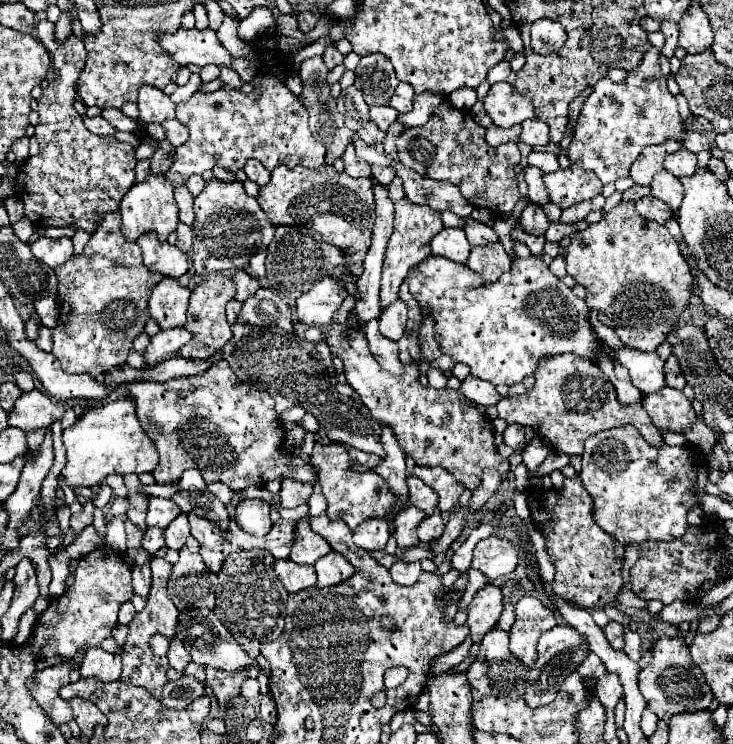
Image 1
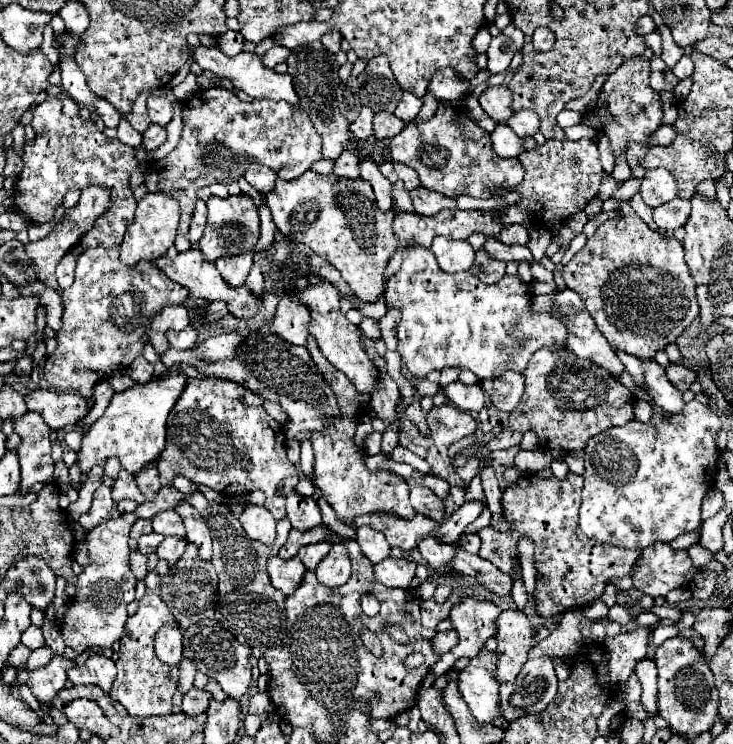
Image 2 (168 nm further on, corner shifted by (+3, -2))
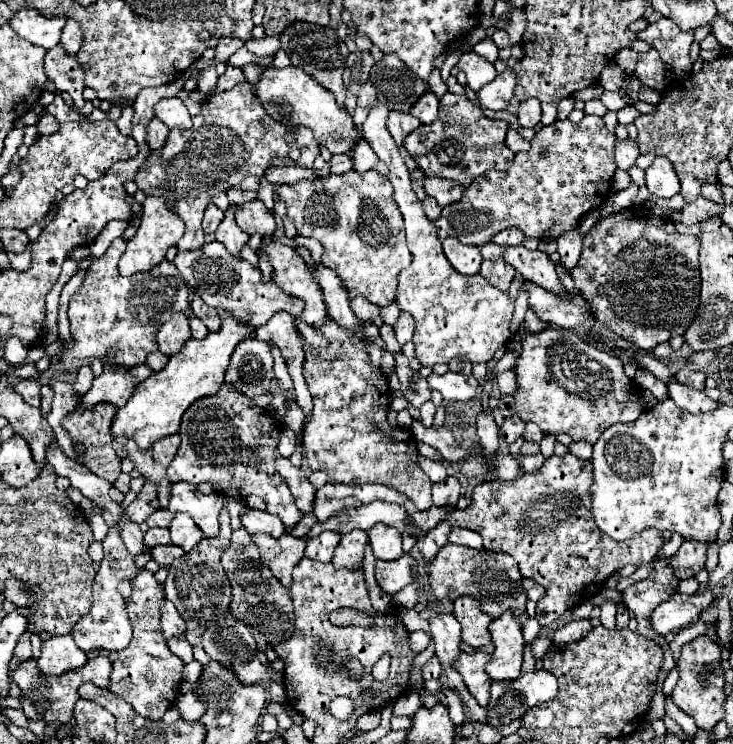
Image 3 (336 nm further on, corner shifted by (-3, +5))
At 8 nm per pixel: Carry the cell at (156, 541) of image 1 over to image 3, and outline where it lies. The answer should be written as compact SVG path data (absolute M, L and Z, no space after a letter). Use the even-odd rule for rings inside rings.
M149 529L145 533L145 543L149 547L155 547L155 545L169 545L171 543L171 537L169 537L169 529Z

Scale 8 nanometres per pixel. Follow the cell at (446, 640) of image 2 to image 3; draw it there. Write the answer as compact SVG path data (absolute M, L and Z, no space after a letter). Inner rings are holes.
M433 655L433 657L427 661L427 665L423 667L423 679L425 679L425 681L429 681L429 679L439 679L439 673L441 673L441 663L439 663L439 659Z

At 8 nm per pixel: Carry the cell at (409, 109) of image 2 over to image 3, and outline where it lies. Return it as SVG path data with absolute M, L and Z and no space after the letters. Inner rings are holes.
M427 91L413 107L411 107L411 115L417 117L421 123L433 123L437 119L439 113L439 99Z

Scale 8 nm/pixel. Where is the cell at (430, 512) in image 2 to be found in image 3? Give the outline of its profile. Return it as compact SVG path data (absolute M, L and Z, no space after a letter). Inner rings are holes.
M447 477L443 483L433 485L433 503L439 507L449 507L455 505L459 495L461 495L461 485L457 477Z

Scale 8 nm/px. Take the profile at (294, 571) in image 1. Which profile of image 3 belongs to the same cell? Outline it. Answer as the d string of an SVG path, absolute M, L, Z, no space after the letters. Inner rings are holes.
M285 533L281 537L271 535L251 535L251 541L259 547L261 561L271 569L271 573L285 585L291 585L291 571L303 559L307 541Z

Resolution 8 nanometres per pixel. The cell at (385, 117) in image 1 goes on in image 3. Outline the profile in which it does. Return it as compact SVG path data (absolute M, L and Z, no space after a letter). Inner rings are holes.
M391 111L389 121L387 121L387 127L389 127L389 133L393 135L395 143L397 143L397 145L403 145L405 137L407 137L411 131L419 129L421 123L419 123L419 119L415 119L411 113Z

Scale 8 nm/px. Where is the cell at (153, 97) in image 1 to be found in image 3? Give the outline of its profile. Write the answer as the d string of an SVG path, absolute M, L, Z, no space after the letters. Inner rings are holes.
M171 97L171 99L161 99L155 105L155 117L161 119L169 129L187 129L191 127L191 115L187 111L187 107L183 105L181 99Z

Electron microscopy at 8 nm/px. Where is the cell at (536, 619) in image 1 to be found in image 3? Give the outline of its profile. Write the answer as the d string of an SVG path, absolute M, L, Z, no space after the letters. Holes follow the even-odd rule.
M511 611L503 613L489 627L491 643L495 651L485 665L487 675L493 681L511 681L521 675L523 661L523 631Z

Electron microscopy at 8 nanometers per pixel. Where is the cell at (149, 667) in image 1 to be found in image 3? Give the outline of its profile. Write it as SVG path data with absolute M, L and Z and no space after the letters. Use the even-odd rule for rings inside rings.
M141 569L139 575L131 583L133 595L127 599L127 615L131 617L133 623L133 639L127 649L119 653L119 657L113 661L113 673L111 673L111 683L109 691L125 699L139 715L159 721L163 713L173 707L177 699L177 691L181 685L181 671L183 671L183 661L173 655L163 639L161 625L159 625L159 615L161 615L161 605L165 601L163 591L159 583L155 581L155 575L151 575L147 569Z

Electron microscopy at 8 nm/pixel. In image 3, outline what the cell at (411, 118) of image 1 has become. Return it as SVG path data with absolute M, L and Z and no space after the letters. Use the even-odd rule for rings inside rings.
M473 51L465 53L459 59L457 67L467 75L467 83L473 91L479 91L483 85L491 83L491 79L495 79L495 75L497 75L495 65L491 61L487 61L485 57L479 57Z

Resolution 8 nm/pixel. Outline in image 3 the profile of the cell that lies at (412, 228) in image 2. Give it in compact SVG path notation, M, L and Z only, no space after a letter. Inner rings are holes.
M585 115L581 123L557 119L541 127L531 141L531 149L517 153L507 171L491 169L487 175L479 175L465 190L461 201L443 209L435 221L439 239L455 237L461 243L481 247L507 227L515 227L535 239L559 239L565 231L575 229L591 209L607 201L611 177L617 169L615 139L615 133L595 115Z

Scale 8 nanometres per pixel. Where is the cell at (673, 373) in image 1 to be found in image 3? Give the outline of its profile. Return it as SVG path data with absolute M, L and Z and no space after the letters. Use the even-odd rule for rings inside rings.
M681 367L681 371L675 375L675 379L687 387L693 387L693 389L705 389L705 373L701 371L693 371L691 367Z

